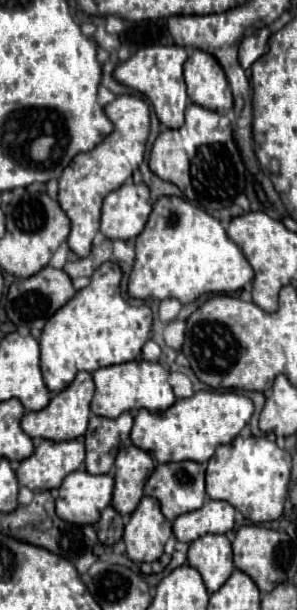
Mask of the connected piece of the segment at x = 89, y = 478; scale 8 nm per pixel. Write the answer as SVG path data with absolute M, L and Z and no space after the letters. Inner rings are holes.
M87 471L69 473L55 499L57 517L75 525L93 525L111 503L113 475L91 475Z

